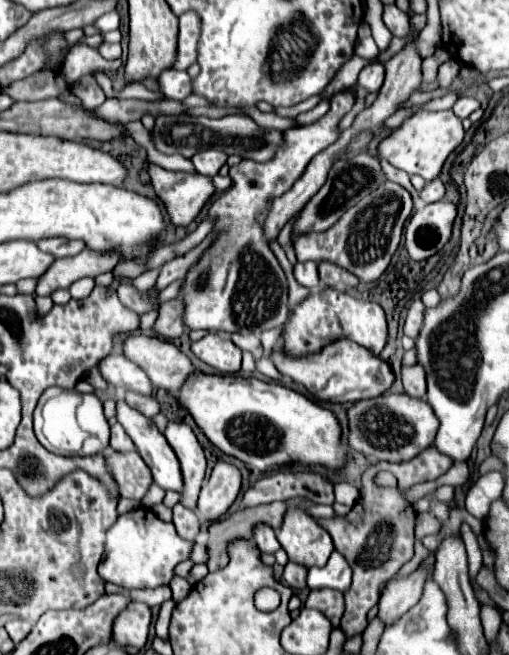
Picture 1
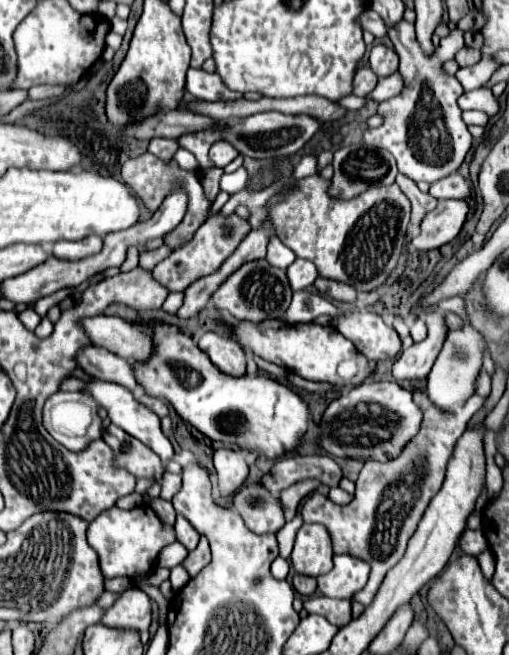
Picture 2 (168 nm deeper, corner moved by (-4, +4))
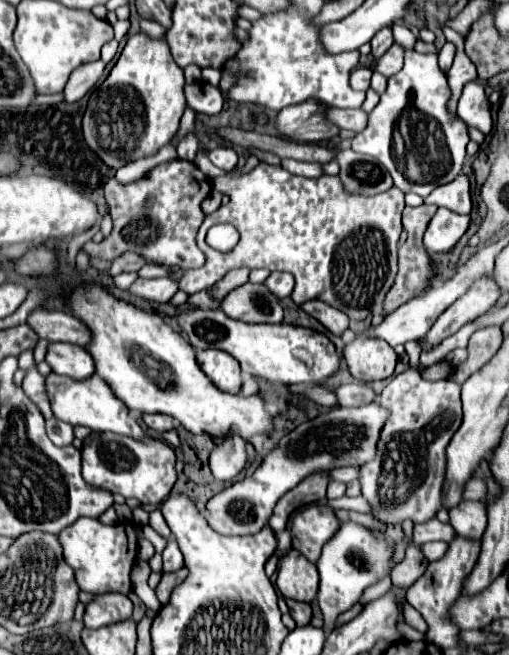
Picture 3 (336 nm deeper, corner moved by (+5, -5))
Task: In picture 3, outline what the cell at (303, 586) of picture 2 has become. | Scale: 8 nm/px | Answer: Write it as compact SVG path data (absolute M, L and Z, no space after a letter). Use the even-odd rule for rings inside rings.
M285 599L289 605L289 613L291 617L297 621L297 625L307 625L311 619L311 605L309 603L301 603L301 601L293 601L293 599Z

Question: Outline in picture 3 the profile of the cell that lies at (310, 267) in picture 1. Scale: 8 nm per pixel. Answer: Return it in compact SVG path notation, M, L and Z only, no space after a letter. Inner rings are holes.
M271 273L265 281L265 285L269 287L269 291L273 295L277 295L279 299L285 299L291 295L293 287L295 287L295 279L291 273Z

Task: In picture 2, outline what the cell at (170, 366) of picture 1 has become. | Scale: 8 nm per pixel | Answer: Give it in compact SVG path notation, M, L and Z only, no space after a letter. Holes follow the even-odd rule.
M98 314L82 318L82 328L94 346L102 346L128 362L146 360L152 352L150 332L144 324L132 324L118 316Z

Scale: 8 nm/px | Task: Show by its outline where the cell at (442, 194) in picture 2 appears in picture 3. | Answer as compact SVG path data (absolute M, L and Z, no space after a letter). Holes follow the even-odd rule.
M461 173L451 183L441 185L431 191L429 197L425 197L427 205L447 207L455 213L469 213L471 211L471 193L469 193L469 179Z

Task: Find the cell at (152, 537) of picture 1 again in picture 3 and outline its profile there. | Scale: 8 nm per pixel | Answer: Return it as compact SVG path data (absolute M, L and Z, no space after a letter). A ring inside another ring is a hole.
M81 517L71 527L59 533L65 561L75 569L75 579L81 591L93 595L101 593L129 593L131 569L137 559L137 527L133 523L105 525L93 517Z

